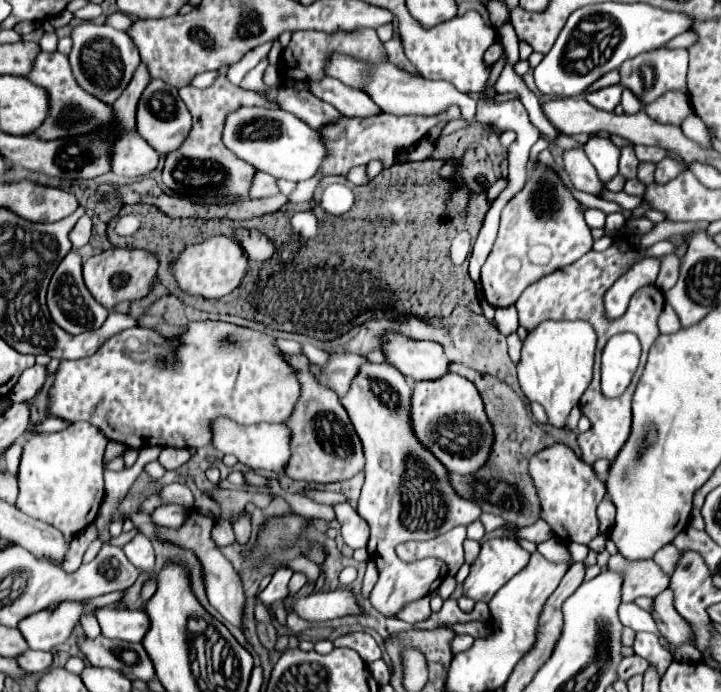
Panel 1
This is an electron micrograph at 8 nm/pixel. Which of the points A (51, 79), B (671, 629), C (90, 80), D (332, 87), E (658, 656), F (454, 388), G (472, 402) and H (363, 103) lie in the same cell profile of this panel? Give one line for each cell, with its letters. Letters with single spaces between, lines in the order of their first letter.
A
B
C
D H
E
F G

